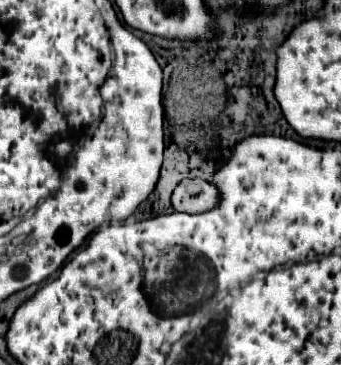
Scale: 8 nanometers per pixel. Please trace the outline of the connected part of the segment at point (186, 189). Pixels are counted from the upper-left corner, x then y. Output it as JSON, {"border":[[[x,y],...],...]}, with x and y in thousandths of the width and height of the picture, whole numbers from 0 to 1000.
{"border":[[[537,493],[513,515],[501,553],[519,581],[578,586],[578,581],[625,575],[636,564],[642,521],[607,493]]]}

